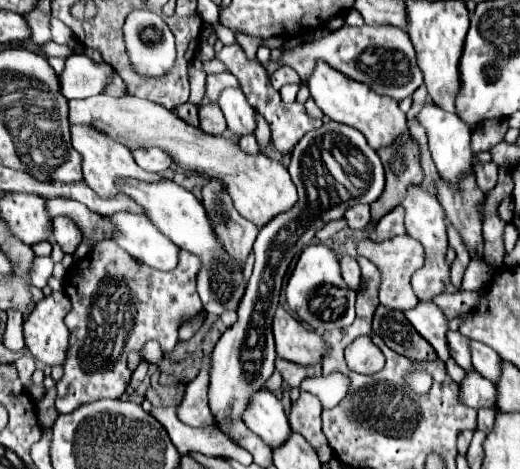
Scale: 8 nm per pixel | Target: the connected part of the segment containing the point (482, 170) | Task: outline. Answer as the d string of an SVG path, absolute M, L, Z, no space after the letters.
M494 162L476 164L476 182L484 192L490 192L496 185L499 167Z

